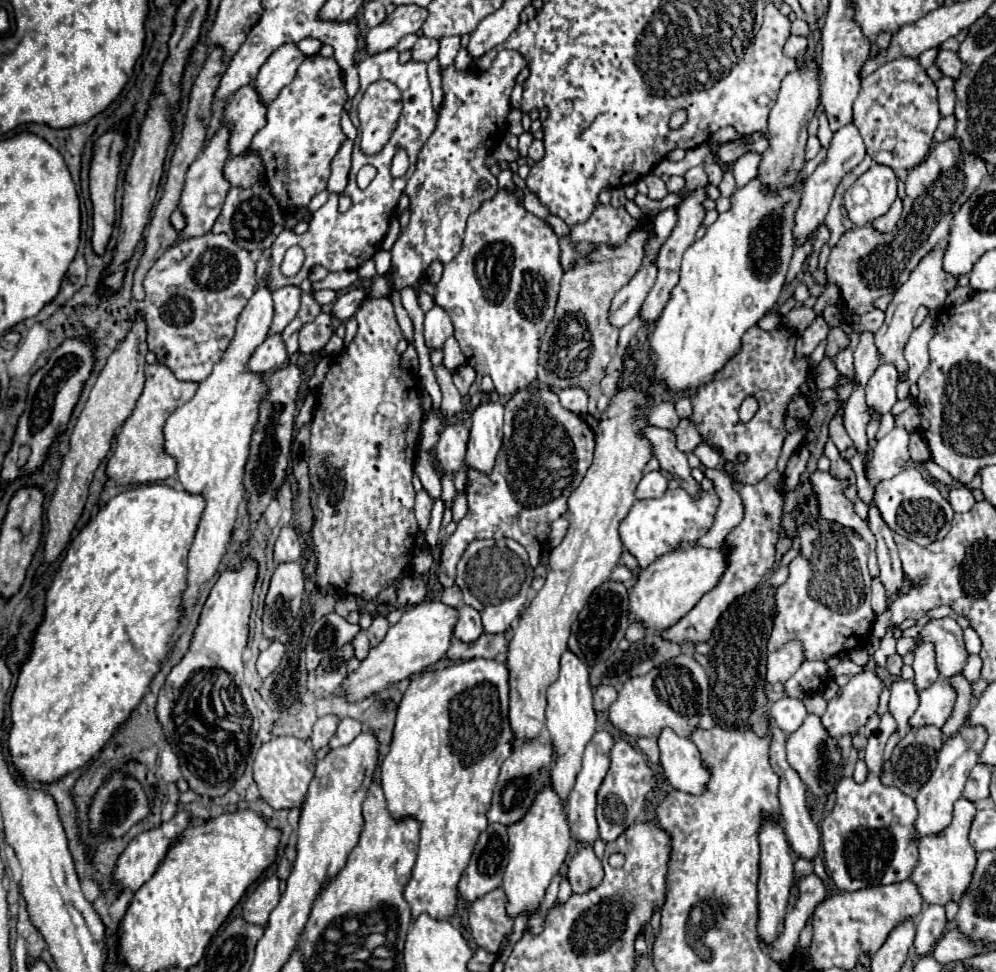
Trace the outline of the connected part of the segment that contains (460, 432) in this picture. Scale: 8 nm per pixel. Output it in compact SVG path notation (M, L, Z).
M461 422L449 424L437 442L437 456L443 470L455 474L461 470L469 442L469 428Z

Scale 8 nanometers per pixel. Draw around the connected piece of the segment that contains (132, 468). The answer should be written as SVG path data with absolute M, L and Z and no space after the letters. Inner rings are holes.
M153 364L145 368L145 388L137 400L137 406L129 420L123 424L117 436L117 450L107 464L107 476L117 484L149 484L159 482L177 472L177 460L165 452L163 424L175 408L185 404L197 390L197 382L185 382L175 378L175 374L165 368L165 364Z

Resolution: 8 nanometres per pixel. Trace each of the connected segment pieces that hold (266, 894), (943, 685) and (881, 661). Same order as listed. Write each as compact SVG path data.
M277 876L265 878L253 894L249 894L245 906L243 906L243 918L245 922L253 926L267 926L269 914L279 904L281 892L279 892L279 880Z
M939 678L935 684L919 692L919 708L909 720L909 724L915 728L927 724L935 724L941 728L953 714L955 698L957 698L955 688L947 680Z
M889 628L889 630L887 630L887 634L883 636L881 646L879 646L879 650L873 654L873 658L875 658L875 662L877 662L879 666L885 666L885 658L887 658L887 656L891 656L891 654L895 654L895 638L893 638L893 628Z

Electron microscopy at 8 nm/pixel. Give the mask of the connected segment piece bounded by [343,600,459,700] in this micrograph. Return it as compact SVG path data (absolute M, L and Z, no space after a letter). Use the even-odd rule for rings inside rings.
M425 600L417 606L411 606L403 612L401 620L389 628L385 640L369 650L369 656L361 662L359 670L347 676L347 688L343 694L349 700L361 700L375 692L381 692L389 682L401 682L411 674L419 674L431 664L439 662L447 648L451 646L451 638L455 632L455 624L459 622L459 610L455 606L447 606L441 600Z

